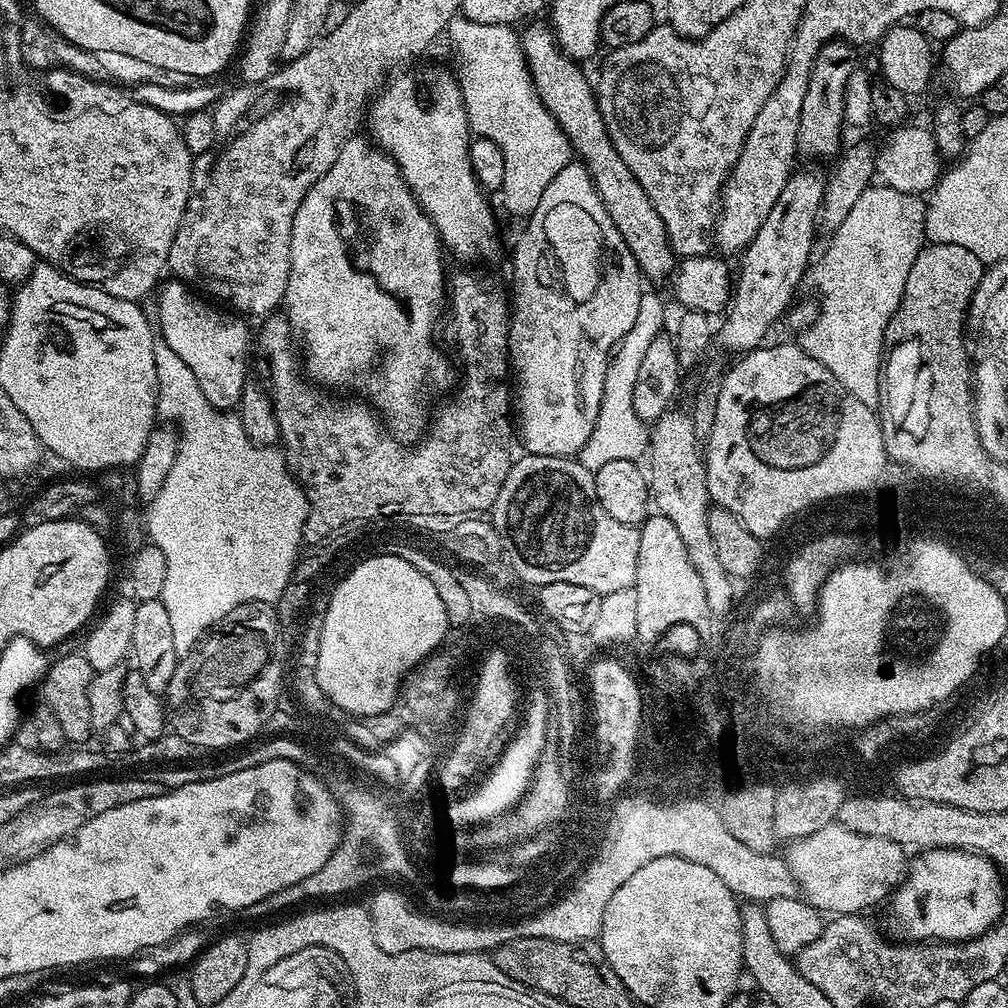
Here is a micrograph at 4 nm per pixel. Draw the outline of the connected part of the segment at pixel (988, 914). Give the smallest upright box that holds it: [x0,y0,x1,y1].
[892,848,1006,942]

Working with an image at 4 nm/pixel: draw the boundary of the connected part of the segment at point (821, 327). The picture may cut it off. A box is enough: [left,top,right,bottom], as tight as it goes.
[798,182,926,410]

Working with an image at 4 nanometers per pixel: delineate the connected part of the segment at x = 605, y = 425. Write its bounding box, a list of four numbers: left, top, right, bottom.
[578,291,664,474]

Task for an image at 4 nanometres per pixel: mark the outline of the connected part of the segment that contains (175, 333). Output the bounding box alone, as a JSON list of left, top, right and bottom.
[154,278,250,410]

